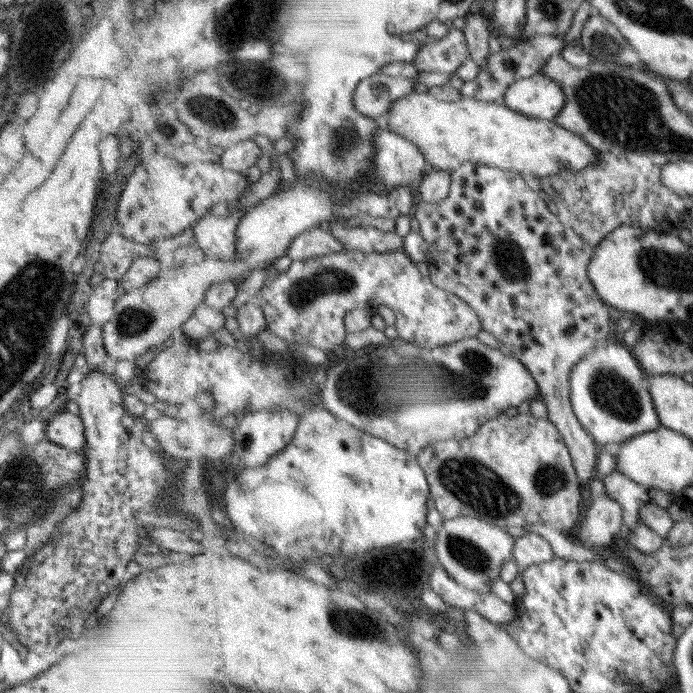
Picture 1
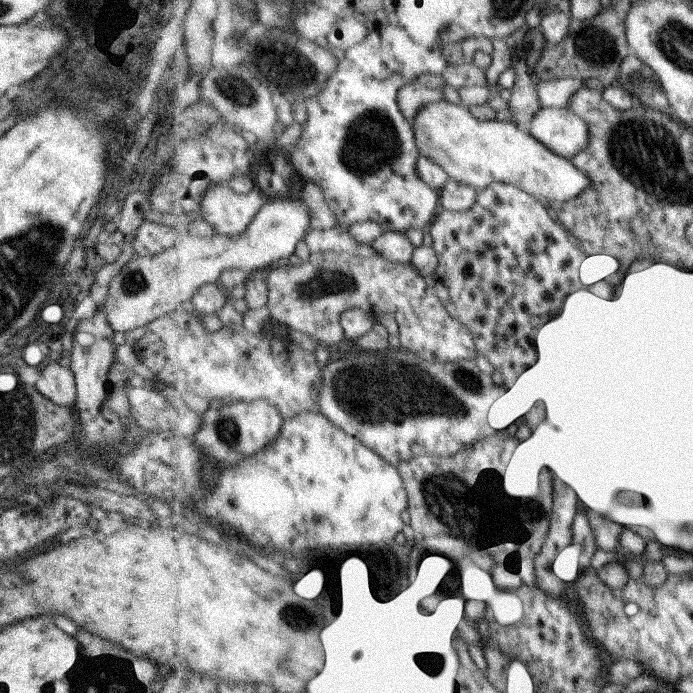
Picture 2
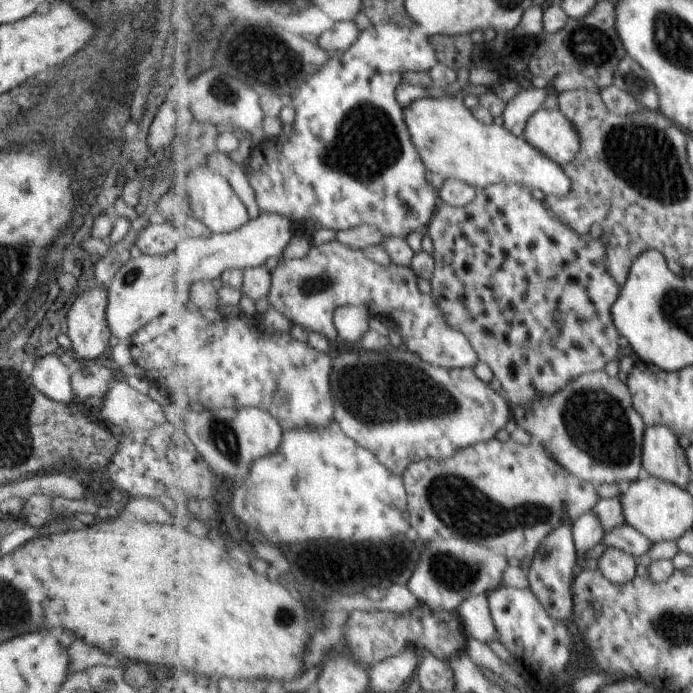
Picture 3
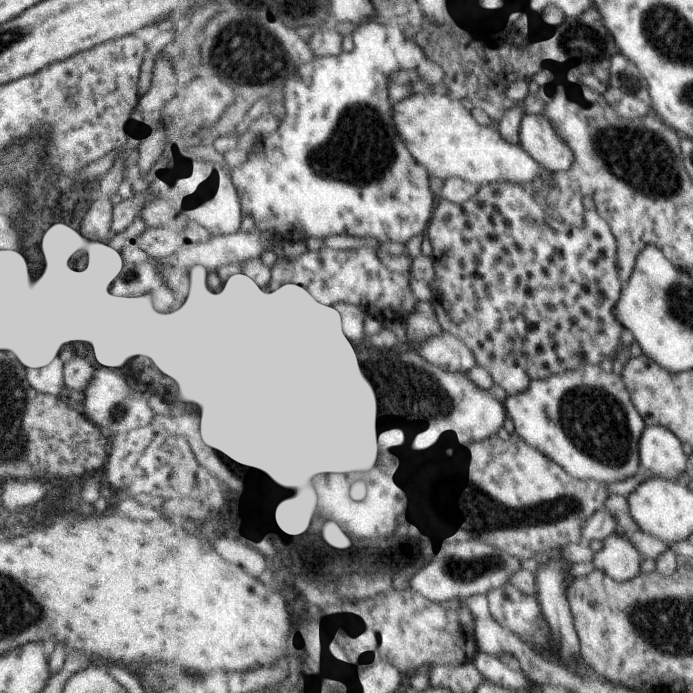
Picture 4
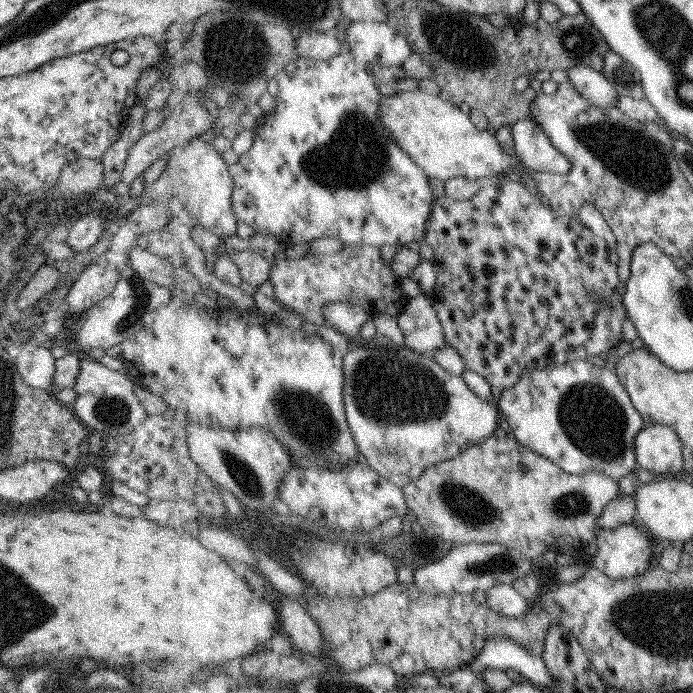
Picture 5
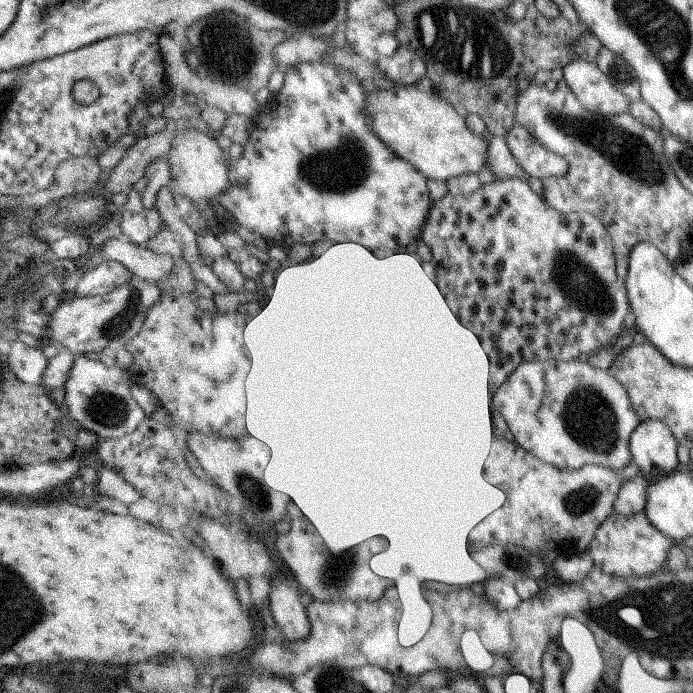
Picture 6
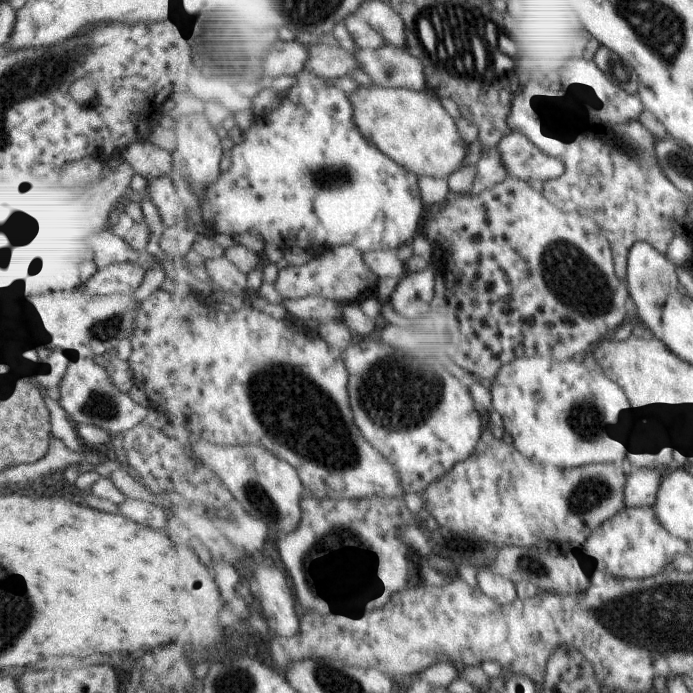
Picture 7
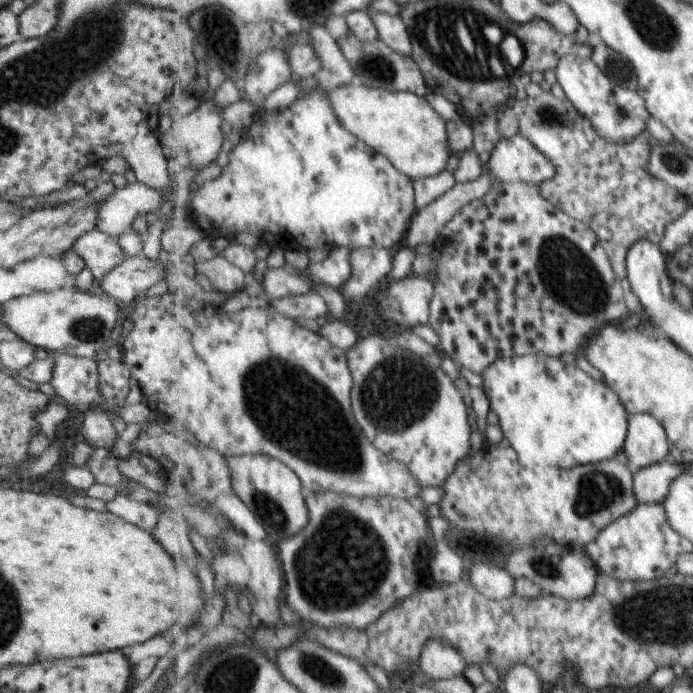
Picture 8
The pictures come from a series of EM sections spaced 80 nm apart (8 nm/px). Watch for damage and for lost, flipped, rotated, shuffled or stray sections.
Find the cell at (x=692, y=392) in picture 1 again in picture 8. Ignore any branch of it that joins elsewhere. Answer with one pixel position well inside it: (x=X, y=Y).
(x=647, y=443)

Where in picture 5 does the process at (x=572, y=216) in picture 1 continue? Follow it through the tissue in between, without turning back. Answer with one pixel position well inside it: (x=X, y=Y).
(x=628, y=169)

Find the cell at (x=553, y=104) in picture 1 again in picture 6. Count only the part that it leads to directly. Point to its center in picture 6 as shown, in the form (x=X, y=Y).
(x=538, y=163)

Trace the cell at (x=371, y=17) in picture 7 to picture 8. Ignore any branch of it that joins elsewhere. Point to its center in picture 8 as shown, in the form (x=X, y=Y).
(x=392, y=30)

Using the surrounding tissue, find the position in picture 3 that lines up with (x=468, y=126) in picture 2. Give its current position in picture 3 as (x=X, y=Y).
(x=468, y=126)

